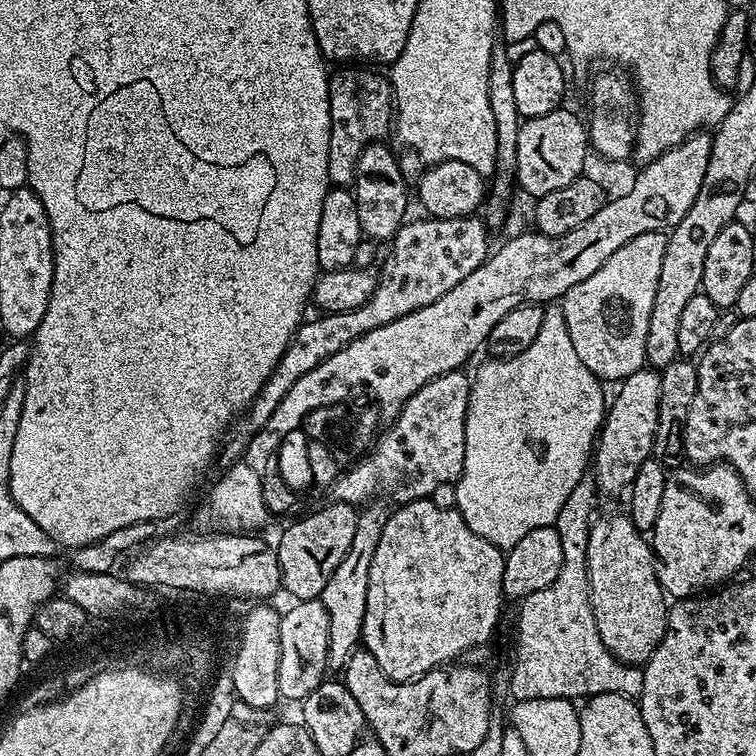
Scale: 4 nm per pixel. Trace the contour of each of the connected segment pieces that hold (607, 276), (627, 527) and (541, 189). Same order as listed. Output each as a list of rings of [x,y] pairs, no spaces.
[[[647,232],[638,234],[638,238],[630,238],[630,242],[626,242],[618,250],[614,250],[614,254],[610,254],[610,258],[606,258],[606,262],[602,262],[602,266],[598,266],[598,270],[594,270],[594,274],[590,274],[590,278],[586,278],[586,282],[578,282],[578,286],[570,286],[568,293],[559,301],[558,307],[566,318],[566,330],[570,330],[570,342],[574,342],[574,350],[578,353],[578,359],[585,364],[586,370],[590,370],[602,382],[622,381],[630,374],[645,367],[646,334],[650,330],[650,310],[654,310],[654,294],[658,294],[658,278],[662,274],[662,258],[666,258],[667,241],[667,235],[664,232]]]
[[[626,514],[593,519],[588,529],[586,558],[590,606],[606,650],[624,664],[647,664],[668,629],[670,604],[656,577],[656,564],[645,533],[639,532]]]
[[[561,106],[559,108],[555,108],[550,114],[542,114],[541,116],[530,116],[527,117],[521,123],[520,133],[518,134],[518,166],[516,167],[516,175],[514,177],[515,183],[520,183],[522,187],[525,188],[526,191],[532,195],[532,198],[539,198],[541,196],[545,196],[546,194],[550,194],[550,190],[562,190],[562,186],[570,186],[570,182],[574,182],[579,178],[579,176],[585,171],[584,163],[587,162],[588,156],[590,157],[590,141],[588,138],[588,129],[586,127],[585,121],[583,119],[580,120],[575,116],[572,112],[567,112],[567,107]]]

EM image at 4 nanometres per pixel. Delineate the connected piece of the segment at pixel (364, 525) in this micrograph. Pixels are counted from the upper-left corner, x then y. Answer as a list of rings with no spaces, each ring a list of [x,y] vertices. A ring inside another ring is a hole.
[[[369,503],[358,512],[358,527],[354,530],[354,542],[350,542],[350,550],[346,550],[346,558],[338,562],[338,570],[326,582],[326,590],[322,590],[319,600],[326,606],[326,614],[330,614],[330,650],[328,651],[328,667],[342,670],[348,664],[352,653],[362,644],[362,622],[366,618],[366,586],[370,586],[370,562],[374,562],[374,550],[378,550],[378,538],[382,538],[382,530],[390,515],[383,503]]]

